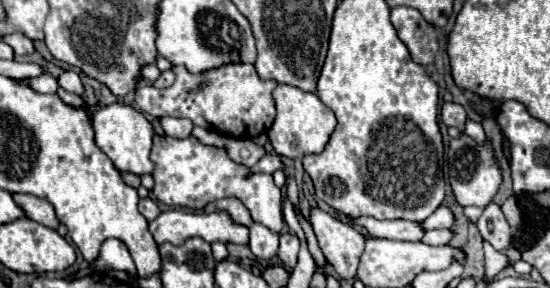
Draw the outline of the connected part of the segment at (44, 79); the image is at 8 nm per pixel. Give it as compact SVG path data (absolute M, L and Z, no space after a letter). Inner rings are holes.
M40 74L34 78L24 78L24 80L16 80L18 84L24 84L36 92L56 92L58 90L58 82L54 76L50 74Z

